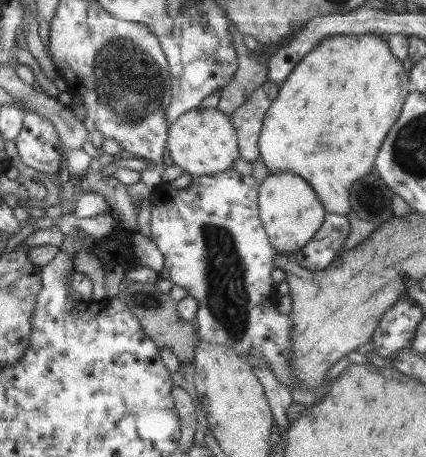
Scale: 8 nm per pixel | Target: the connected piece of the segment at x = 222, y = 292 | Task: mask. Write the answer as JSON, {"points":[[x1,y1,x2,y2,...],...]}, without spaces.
{"points":[[233,168,221,171,211,175,192,175,192,184,186,189,178,189,171,185,169,182,162,182,157,186,151,195,151,226,153,240,156,242,158,250,164,255,165,269,169,272,169,280,178,287,181,287,187,291,188,295,194,297,198,301,198,310,194,322,198,327,198,337,200,341,206,341,207,343,218,343,218,345,226,345,230,347,239,357,246,358,250,353,257,359,266,359,268,366,273,372,273,375,277,378,277,381,281,382,290,392,293,389,298,388,298,379,294,376,294,369,290,364,290,357,292,357,292,331,293,322,292,318,288,315,283,315,277,311,276,305,280,300,280,296,277,292,277,284,273,281,271,272,276,269,274,265,274,259,279,256,285,258,291,257,292,253,282,253,277,251,271,245,262,221,260,220,260,213,258,210,258,189,260,184,255,182,255,178,252,175,242,175]]}

